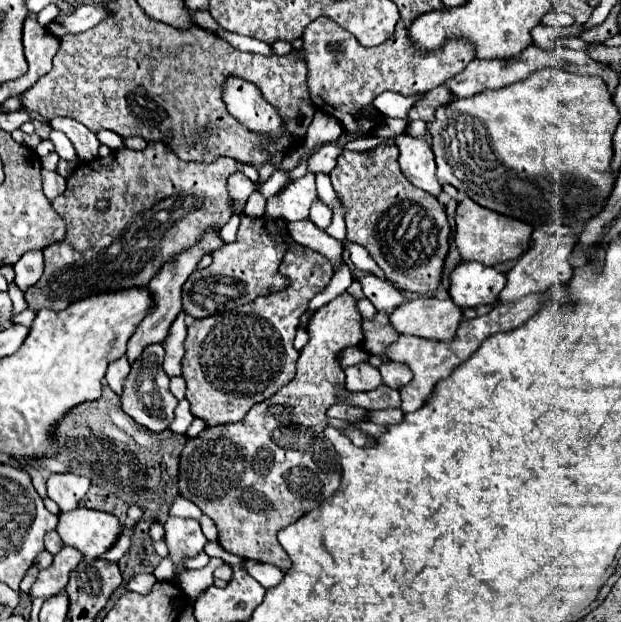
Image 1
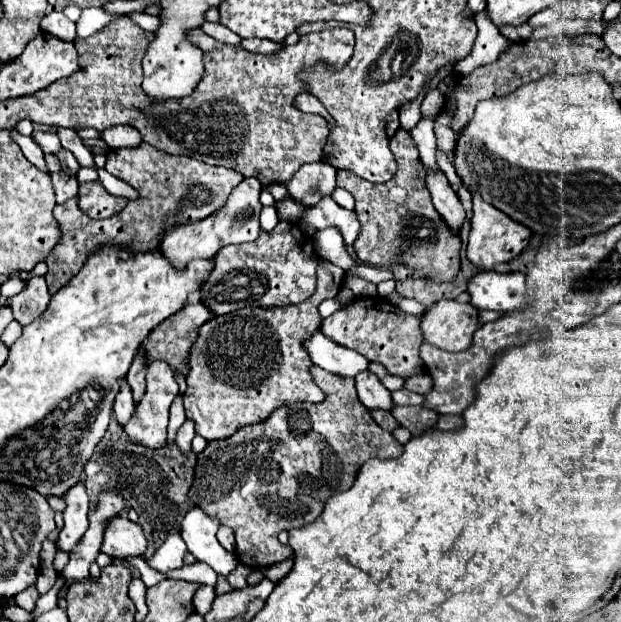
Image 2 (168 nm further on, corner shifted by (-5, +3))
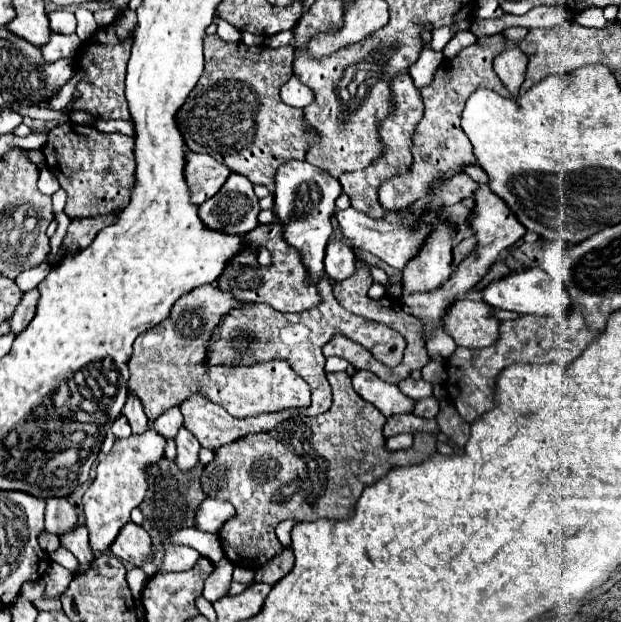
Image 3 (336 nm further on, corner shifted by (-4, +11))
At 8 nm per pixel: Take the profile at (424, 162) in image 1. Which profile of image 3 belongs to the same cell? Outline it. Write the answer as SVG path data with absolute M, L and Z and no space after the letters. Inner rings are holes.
M443 225L435 229L435 237L431 237L431 245L427 245L427 249L423 249L423 253L419 253L419 257L415 257L415 261L411 261L411 265L403 269L401 285L405 291L411 293L433 291L451 277L453 273L451 249L457 233L447 233L441 227Z

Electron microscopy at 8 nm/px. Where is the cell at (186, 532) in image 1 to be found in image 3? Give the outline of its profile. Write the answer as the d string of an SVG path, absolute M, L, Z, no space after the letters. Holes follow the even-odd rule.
M205 499L197 513L197 529L217 531L225 521L235 517L235 507L229 501Z

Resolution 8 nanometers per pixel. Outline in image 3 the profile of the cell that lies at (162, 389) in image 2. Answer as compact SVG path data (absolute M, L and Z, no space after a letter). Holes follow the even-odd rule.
M147 429L143 437L117 439L113 449L107 453L103 461L97 465L97 477L89 485L83 495L85 505L85 527L89 531L89 543L93 551L107 551L111 541L115 541L121 527L129 521L129 515L135 507L141 505L145 493L149 489L147 469L153 467L165 453L165 441L155 433L155 429Z

